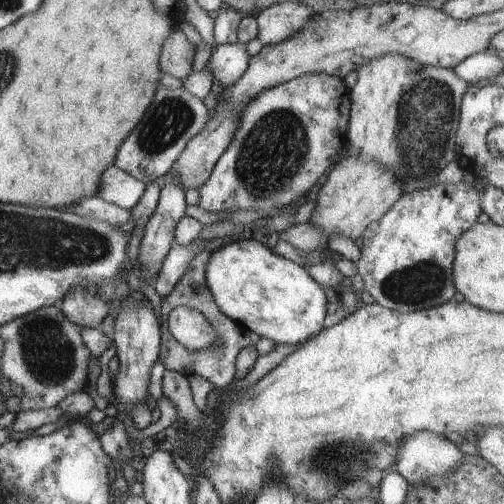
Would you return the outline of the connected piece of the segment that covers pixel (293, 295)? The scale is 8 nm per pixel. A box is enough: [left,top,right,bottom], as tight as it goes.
[206,237,328,344]

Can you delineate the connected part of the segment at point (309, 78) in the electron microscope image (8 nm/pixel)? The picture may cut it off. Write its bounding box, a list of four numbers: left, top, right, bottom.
[198,72,350,212]

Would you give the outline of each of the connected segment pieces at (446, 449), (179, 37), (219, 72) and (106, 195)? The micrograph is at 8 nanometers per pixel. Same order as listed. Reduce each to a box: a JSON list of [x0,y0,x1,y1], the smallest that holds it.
[[388,431,462,488],[159,31,196,81],[207,41,250,88],[96,164,146,210]]

